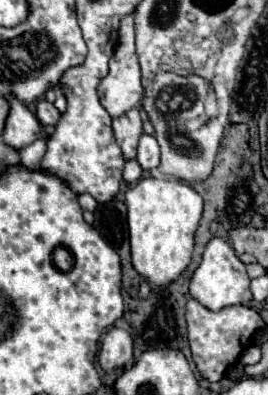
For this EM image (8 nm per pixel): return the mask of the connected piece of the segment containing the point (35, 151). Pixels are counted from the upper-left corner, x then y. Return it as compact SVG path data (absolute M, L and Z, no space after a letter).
M45 139L33 141L29 147L25 147L21 151L21 163L25 167L29 167L29 169L37 169L41 159L43 159L43 155L45 155L45 149L47 149L47 141Z

